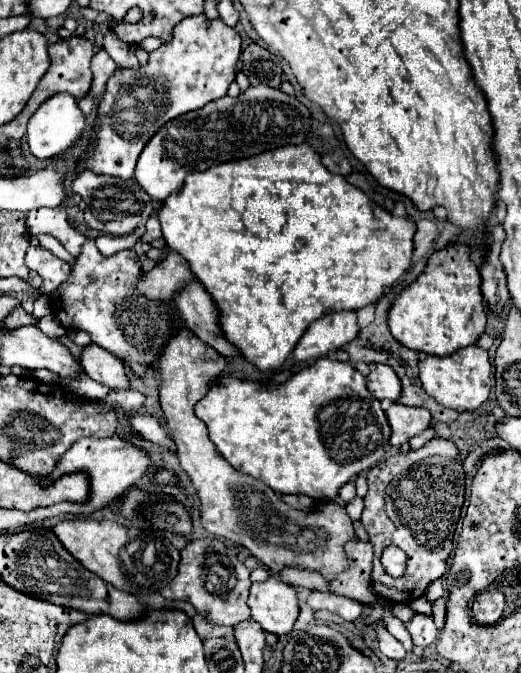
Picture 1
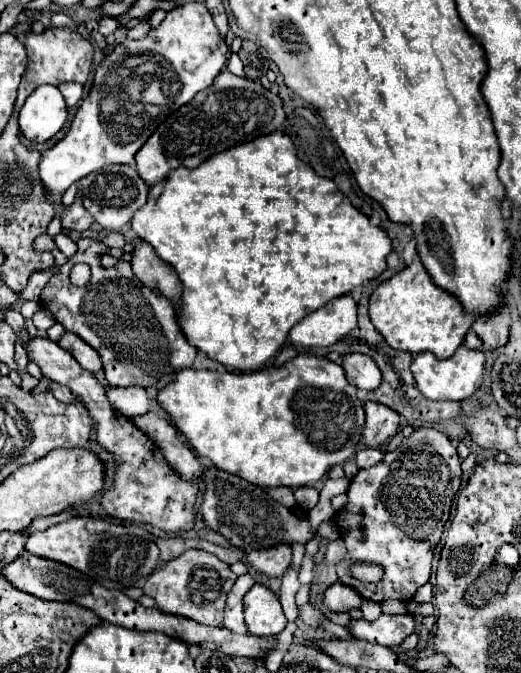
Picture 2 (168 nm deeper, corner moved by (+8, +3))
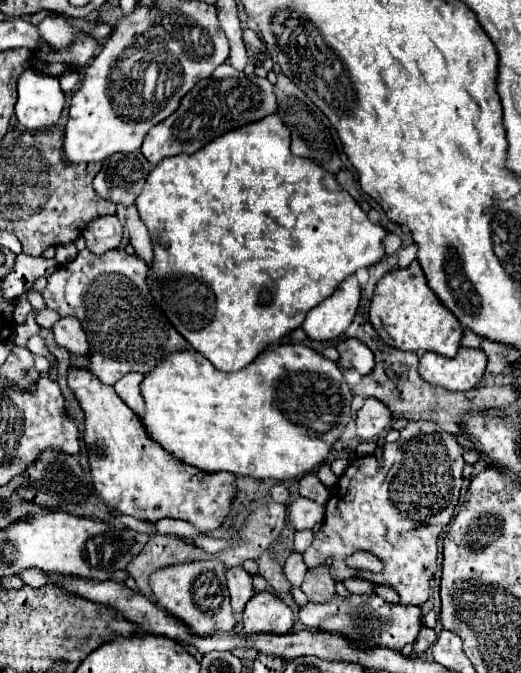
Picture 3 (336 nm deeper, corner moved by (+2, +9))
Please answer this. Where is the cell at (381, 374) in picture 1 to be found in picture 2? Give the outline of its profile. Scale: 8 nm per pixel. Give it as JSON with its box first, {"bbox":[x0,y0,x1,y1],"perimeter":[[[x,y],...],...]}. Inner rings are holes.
{"bbox":[342,354,380,390],"perimeter":[[[346,354],[342,368],[346,372],[346,380],[362,390],[376,390],[380,386],[380,370],[372,364],[372,358],[364,354]]]}

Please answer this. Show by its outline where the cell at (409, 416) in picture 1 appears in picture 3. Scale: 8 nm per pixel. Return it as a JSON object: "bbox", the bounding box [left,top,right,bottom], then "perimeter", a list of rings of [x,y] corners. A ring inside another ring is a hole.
{"bbox":[356,398,392,440],"perimeter":[[[368,398],[356,412],[356,434],[360,440],[376,440],[392,424],[392,412],[376,398]]]}

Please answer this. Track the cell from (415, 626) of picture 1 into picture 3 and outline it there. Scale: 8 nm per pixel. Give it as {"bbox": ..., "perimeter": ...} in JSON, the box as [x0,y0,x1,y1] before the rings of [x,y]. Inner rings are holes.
{"bbox":[300,594,420,650],"perimeter":[[[352,594],[350,600],[336,596],[332,602],[326,604],[312,604],[300,608],[300,622],[308,628],[318,628],[322,632],[338,632],[352,640],[358,648],[364,646],[388,646],[394,650],[402,650],[406,644],[414,642],[420,630],[420,606],[404,606],[404,604],[388,604],[380,596],[358,596]]]}

